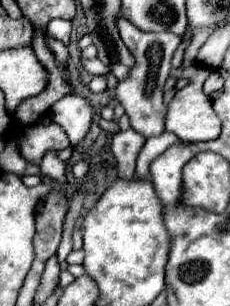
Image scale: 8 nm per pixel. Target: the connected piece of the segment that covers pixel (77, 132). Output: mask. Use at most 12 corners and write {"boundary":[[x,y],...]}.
{"boundary":[[82,96],[60,99],[52,119],[72,145],[84,139],[92,107]]}

